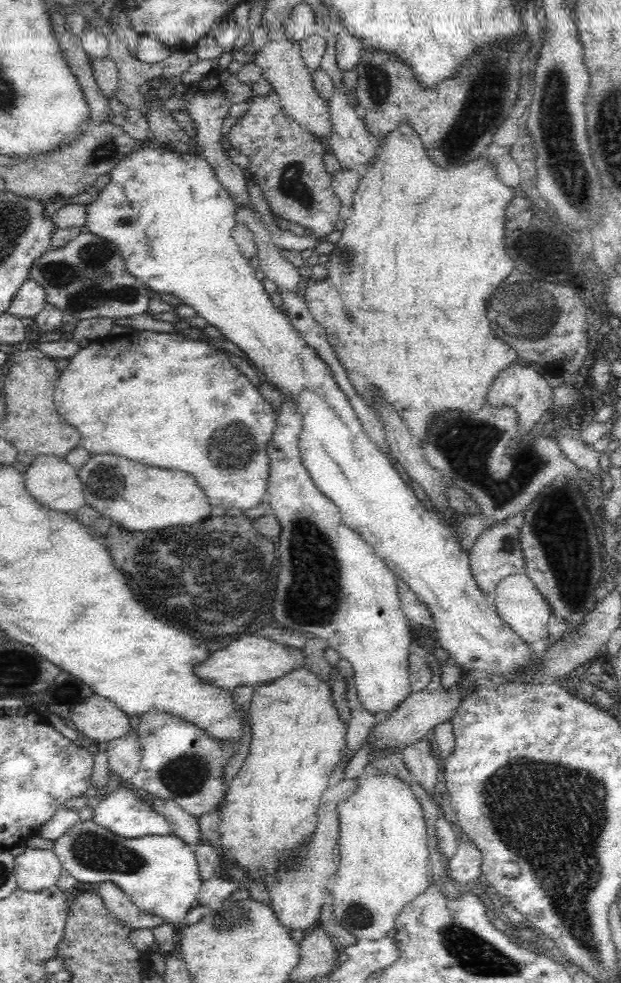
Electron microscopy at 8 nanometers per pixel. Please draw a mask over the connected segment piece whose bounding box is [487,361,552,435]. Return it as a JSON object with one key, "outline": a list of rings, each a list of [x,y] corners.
{"outline":[[[516,362],[503,370],[492,382],[487,402],[493,407],[512,407],[517,412],[520,434],[529,433],[542,416],[547,415],[552,404],[552,389],[542,376],[540,368],[532,363]]]}

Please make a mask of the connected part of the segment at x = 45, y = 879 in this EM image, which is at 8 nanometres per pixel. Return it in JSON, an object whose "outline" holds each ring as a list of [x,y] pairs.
{"outline":[[[28,847],[15,857],[17,889],[34,893],[55,886],[62,869],[53,850]]]}

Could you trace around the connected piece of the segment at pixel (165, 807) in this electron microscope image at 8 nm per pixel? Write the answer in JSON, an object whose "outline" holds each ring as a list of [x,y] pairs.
{"outline":[[[150,794],[142,798],[169,822],[172,834],[181,838],[192,848],[196,847],[198,840],[200,840],[200,825],[198,825],[197,817],[188,814],[174,800],[163,800],[163,798],[156,798]]]}

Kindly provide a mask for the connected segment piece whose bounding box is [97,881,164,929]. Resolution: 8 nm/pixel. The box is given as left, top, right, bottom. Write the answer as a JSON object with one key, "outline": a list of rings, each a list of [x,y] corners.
{"outline":[[[98,882],[97,894],[102,897],[105,907],[114,917],[130,929],[150,929],[164,922],[163,917],[139,909],[120,887],[113,882]]]}

